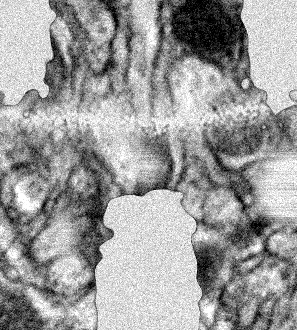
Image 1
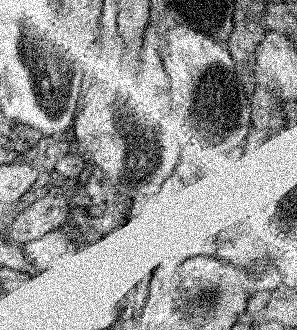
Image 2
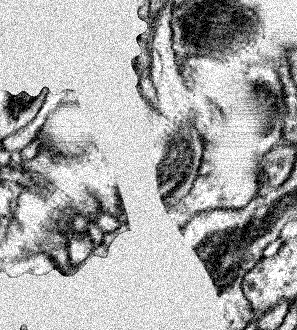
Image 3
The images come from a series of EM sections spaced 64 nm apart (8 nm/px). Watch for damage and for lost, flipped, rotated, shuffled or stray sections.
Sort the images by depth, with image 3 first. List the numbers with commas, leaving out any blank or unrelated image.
3, 1, 2

